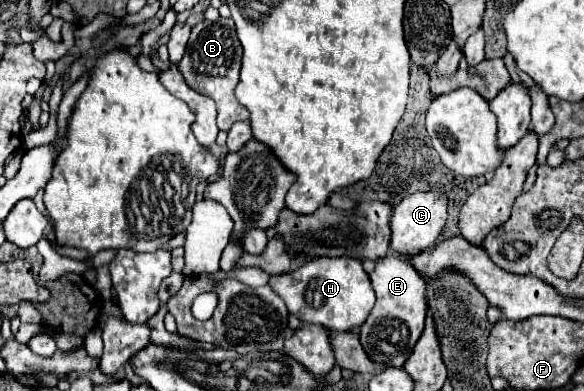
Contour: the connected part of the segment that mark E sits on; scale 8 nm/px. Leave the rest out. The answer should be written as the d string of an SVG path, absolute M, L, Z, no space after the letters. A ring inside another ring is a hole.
M386 256L386 258L382 258L382 262L376 262L374 272L370 274L370 282L376 292L376 304L374 304L370 316L366 318L364 326L360 328L362 346L374 360L382 360L388 366L402 368L402 364L412 354L412 348L424 330L424 318L426 318L426 308L428 308L426 306L426 280L418 274L418 270L414 270L414 266L408 260L398 258L398 256ZM376 324L406 324L406 328L408 328L406 346L402 350L398 350L396 354L384 354L380 350L380 346L372 344L372 340L370 340L370 332Z

